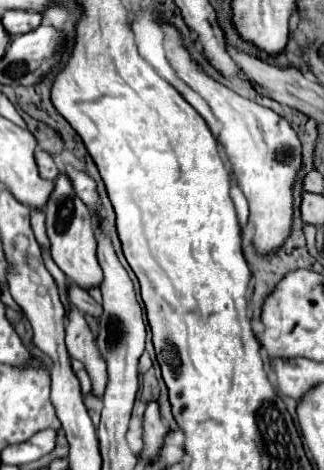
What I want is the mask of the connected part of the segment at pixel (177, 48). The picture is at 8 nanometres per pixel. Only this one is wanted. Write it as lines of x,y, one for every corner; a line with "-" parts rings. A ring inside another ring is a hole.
162,23
164,49
176,75
190,85
212,109
222,123
220,139
228,153
232,167
240,173
238,185
250,207
250,221
254,225
254,245
258,251
274,251
286,241
292,225
292,181
300,169
300,141
290,123
274,111
236,95
232,89
210,79
196,63
192,63
186,47
182,45
176,27

